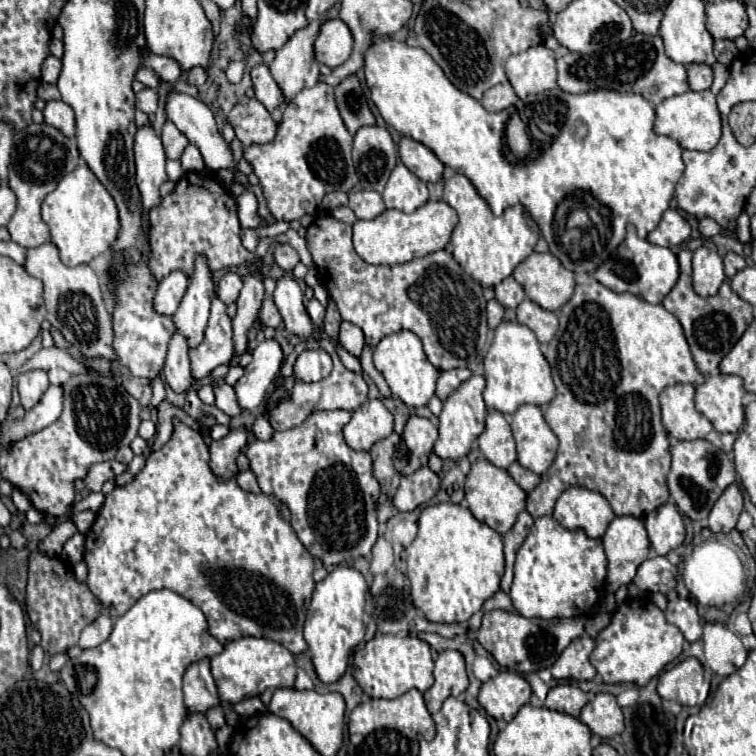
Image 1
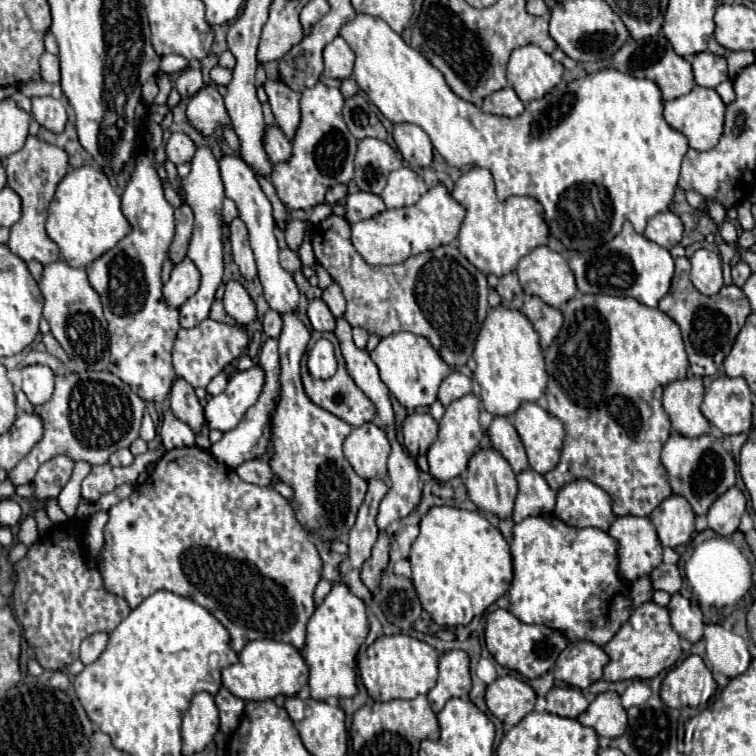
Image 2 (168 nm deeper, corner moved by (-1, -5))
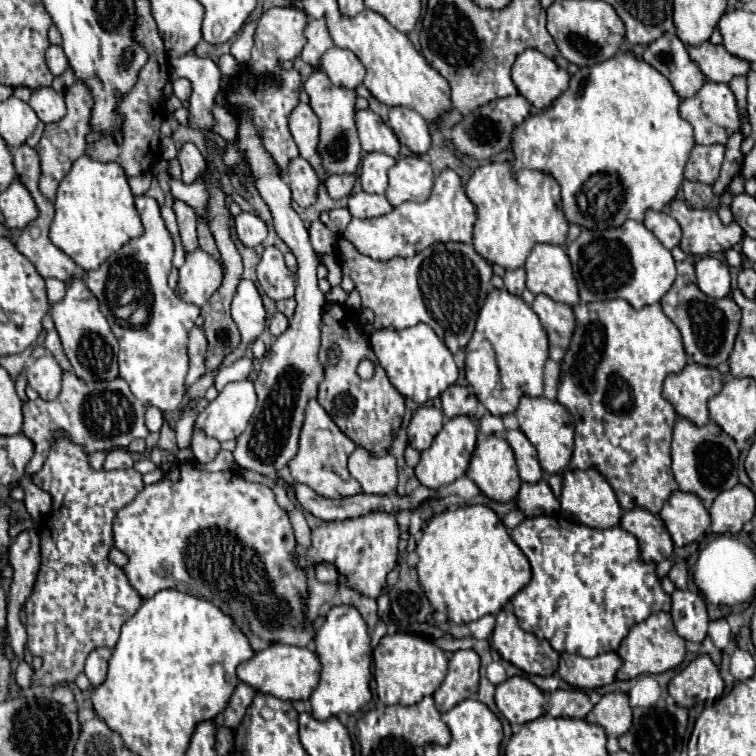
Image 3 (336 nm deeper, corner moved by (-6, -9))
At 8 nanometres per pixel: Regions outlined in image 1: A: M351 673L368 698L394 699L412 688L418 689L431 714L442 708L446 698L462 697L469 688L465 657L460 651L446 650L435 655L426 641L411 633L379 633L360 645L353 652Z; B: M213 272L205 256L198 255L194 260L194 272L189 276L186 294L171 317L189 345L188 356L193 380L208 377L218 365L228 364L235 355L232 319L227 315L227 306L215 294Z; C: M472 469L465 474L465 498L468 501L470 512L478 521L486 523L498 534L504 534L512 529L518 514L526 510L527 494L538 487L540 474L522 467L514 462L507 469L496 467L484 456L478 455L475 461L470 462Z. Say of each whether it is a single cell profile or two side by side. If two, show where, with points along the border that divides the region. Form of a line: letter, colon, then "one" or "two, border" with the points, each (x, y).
A: two, border (435, 655), (432, 670), (433, 683), (423, 694)
B: two, border (215, 294), (211, 298), (203, 336), (195, 346), (189, 348)
C: two, border (507, 469), (511, 478), (527, 493)

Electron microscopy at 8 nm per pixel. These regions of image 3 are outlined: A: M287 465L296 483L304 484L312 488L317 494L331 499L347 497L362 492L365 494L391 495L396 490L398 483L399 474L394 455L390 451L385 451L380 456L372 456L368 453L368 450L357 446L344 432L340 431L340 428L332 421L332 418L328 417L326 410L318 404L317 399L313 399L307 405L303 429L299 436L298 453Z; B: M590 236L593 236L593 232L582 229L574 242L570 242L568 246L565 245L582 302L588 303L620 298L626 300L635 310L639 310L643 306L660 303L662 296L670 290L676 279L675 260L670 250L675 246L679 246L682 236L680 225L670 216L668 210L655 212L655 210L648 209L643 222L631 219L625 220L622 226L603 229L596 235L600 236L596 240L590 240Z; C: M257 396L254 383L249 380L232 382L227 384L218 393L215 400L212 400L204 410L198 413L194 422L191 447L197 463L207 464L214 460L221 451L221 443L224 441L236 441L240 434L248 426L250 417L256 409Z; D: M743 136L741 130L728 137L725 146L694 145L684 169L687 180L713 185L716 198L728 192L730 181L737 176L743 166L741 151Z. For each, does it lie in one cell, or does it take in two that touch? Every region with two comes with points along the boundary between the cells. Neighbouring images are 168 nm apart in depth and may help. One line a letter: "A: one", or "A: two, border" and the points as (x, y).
A: two, border (357, 446), (349, 454), (346, 466), (349, 473), (359, 483), (362, 491)
B: two, border (643, 222), (655, 236), (669, 250)
C: two, border (194, 431), (199, 429), (206, 436), (213, 437), (221, 442)
D: two, border (724, 146), (723, 160), (718, 177), (713, 182), (713, 185)

